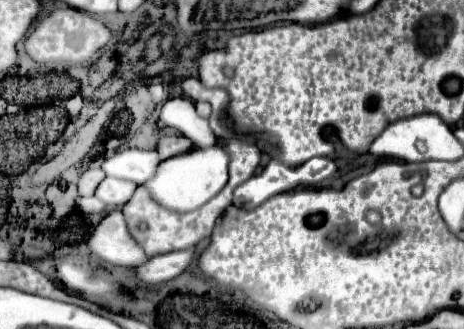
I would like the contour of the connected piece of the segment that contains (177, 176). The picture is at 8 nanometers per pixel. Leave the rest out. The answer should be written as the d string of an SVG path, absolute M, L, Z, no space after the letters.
M212 145L206 149L192 149L188 153L170 157L160 163L158 175L146 183L148 191L162 203L174 211L192 211L202 207L208 199L212 199L228 181L228 163L230 155L220 145Z

